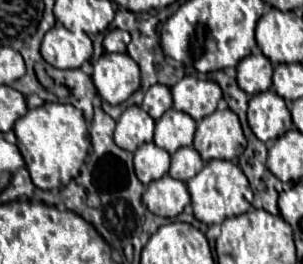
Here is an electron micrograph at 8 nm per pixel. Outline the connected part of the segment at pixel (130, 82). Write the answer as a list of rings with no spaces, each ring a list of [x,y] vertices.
[[[103,53],[93,65],[93,83],[103,101],[119,105],[139,89],[139,65],[127,53]]]

